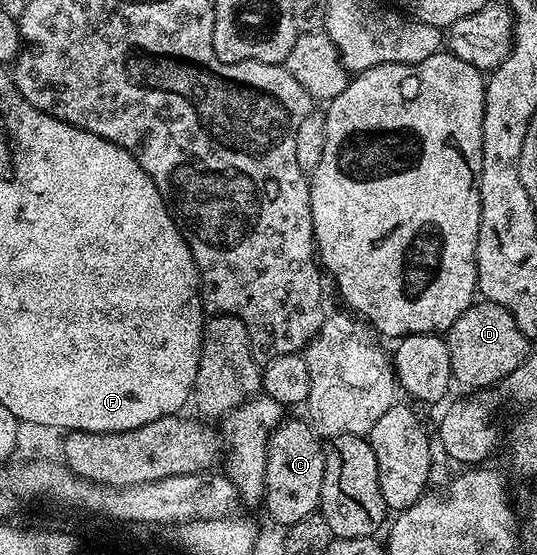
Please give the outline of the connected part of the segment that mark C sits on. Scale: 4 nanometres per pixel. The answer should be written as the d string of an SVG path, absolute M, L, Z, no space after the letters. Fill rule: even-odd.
M302 417L291 418L279 423L279 428L271 433L271 442L267 445L267 467L265 468L265 503L271 518L280 522L283 528L296 526L299 522L306 522L319 508L322 484L325 480L325 446L318 434L311 428L310 421Z

